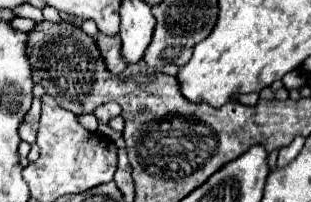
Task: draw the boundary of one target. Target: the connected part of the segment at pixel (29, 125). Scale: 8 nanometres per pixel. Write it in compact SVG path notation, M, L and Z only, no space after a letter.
M33 98L33 104L31 104L31 110L27 112L27 118L19 126L21 140L25 140L29 144L35 142L35 134L37 134L37 126L39 126L39 112L41 112L41 100Z

